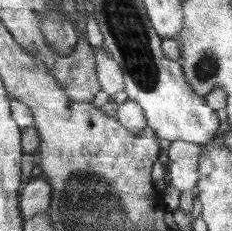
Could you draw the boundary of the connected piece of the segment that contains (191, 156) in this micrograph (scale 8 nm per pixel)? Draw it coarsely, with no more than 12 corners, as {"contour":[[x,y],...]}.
{"contour":[[172,141],[169,184],[181,193],[198,188],[203,145]]}

